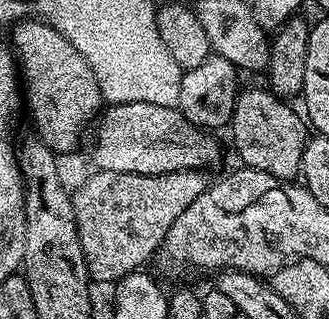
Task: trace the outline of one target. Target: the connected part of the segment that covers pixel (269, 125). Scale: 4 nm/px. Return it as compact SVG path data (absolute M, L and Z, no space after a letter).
M243 88L234 105L234 117L228 133L234 136L238 157L247 169L259 169L268 175L276 175L281 181L297 178L302 172L302 156L308 140L308 125L303 114L293 109L289 100L270 92L269 88Z

